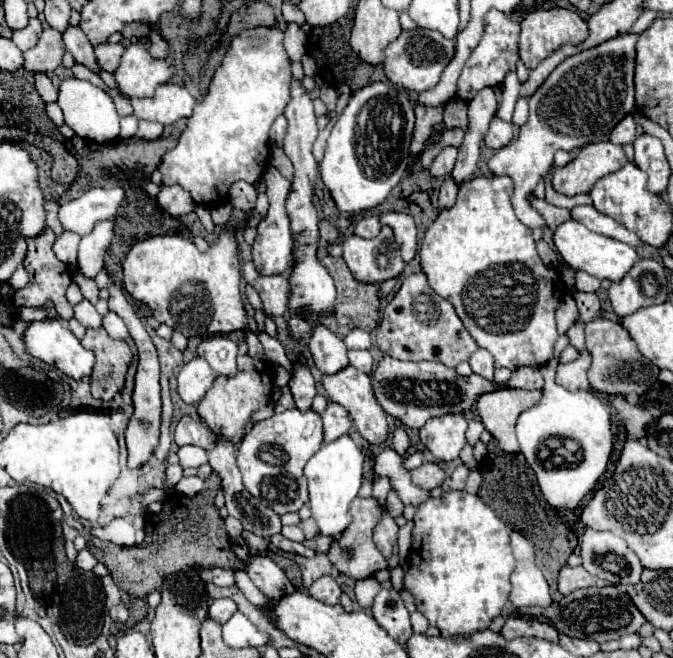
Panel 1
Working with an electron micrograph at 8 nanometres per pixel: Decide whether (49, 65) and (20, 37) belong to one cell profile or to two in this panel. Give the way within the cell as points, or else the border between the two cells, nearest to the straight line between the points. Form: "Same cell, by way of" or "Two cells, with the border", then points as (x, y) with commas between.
Two cells, with the border (22, 51), (30, 50), (31, 48), (34, 48), (37, 45), (37, 42), (41, 37), (42, 31), (44, 30), (44, 27)

